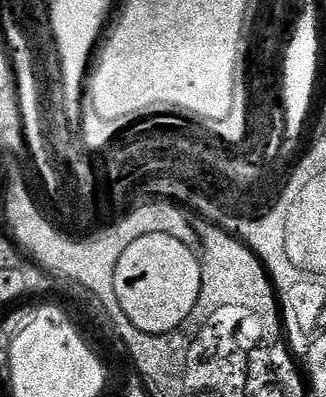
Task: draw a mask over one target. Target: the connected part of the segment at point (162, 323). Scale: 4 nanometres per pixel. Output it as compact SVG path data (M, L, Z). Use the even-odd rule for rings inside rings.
M148 233L138 238L134 246L122 254L116 264L116 302L138 326L150 334L162 334L177 328L194 310L200 293L200 262L197 253L186 247L178 238L166 234Z

